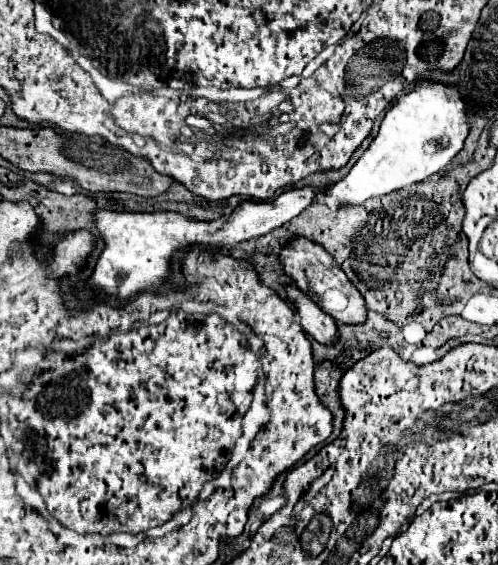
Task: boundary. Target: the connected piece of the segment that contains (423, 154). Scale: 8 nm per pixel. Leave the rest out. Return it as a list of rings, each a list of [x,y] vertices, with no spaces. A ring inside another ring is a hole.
[[[422,82],[406,96],[400,96],[386,112],[378,136],[352,166],[348,176],[326,190],[326,196],[334,198],[338,206],[350,206],[418,184],[438,174],[462,150],[468,128],[464,100],[456,88]]]

